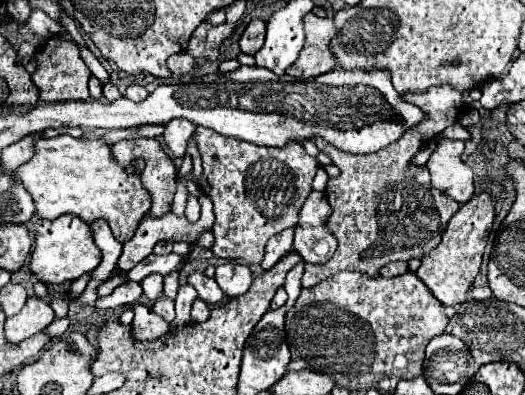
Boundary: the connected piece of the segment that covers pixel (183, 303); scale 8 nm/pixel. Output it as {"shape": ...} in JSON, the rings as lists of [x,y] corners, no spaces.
{"shape":[[[183,284],[179,286],[179,292],[177,292],[177,298],[175,298],[175,310],[177,310],[177,318],[171,322],[171,330],[175,328],[181,328],[185,324],[191,322],[191,304],[193,300],[197,298],[197,290],[189,284]]]}

